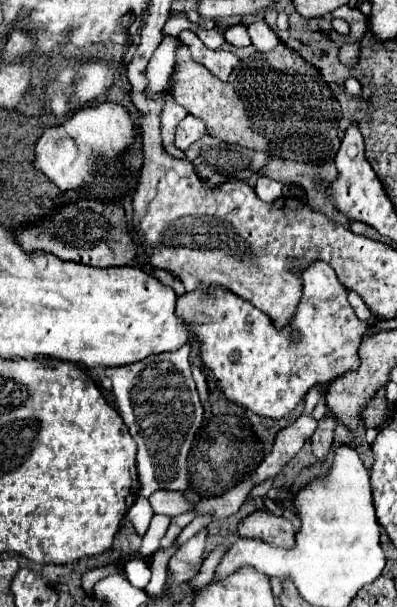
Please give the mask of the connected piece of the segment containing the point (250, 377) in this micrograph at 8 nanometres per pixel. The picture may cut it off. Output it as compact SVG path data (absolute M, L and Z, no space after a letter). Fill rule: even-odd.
M312 263L308 269L300 271L304 279L304 295L298 305L298 311L288 325L288 329L278 331L264 313L260 313L252 303L228 293L226 289L216 289L212 295L202 291L178 297L176 301L176 315L184 321L188 333L200 343L200 359L202 365L214 373L218 379L218 389L222 395L240 407L250 409L256 415L280 419L288 415L306 395L306 391L318 383L330 383L342 377L348 371L358 369L360 357L358 347L364 339L366 325L354 315L352 305L348 303L348 293L340 285L334 269L328 263ZM298 331L300 341L292 343L290 335Z

